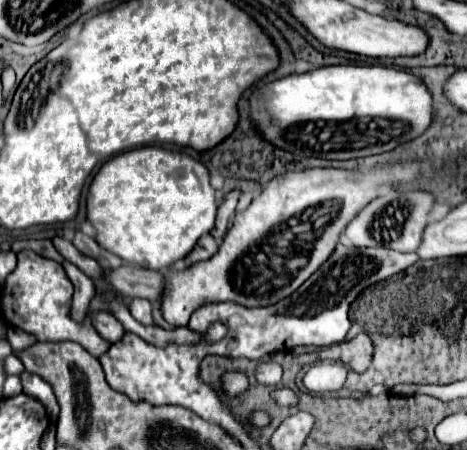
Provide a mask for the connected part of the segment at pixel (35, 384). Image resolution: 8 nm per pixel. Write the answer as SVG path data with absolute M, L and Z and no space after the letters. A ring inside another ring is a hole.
M27 370L21 372L21 380L23 380L23 392L25 392L27 396L31 396L31 398L37 398L37 400L47 408L47 414L49 414L51 418L57 418L57 414L59 414L59 404L57 404L57 400L55 400L53 388L51 388L45 380L41 380L39 376L35 376L35 374L27 372Z

